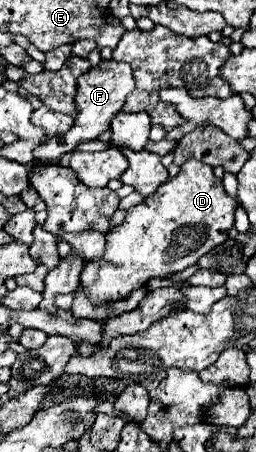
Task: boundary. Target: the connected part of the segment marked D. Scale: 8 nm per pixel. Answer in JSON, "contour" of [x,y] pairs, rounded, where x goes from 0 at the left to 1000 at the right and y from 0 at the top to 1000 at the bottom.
{"contour":[[[762,352],[723,356],[676,396],[621,409],[559,449],[504,458],[473,502],[418,515],[402,569],[340,577],[316,600],[316,639],[363,675],[410,675],[504,657],[512,644],[566,635],[598,613],[645,617],[762,586],[785,564],[887,529],[918,462],[926,445],[879,427],[816,365]]]}

